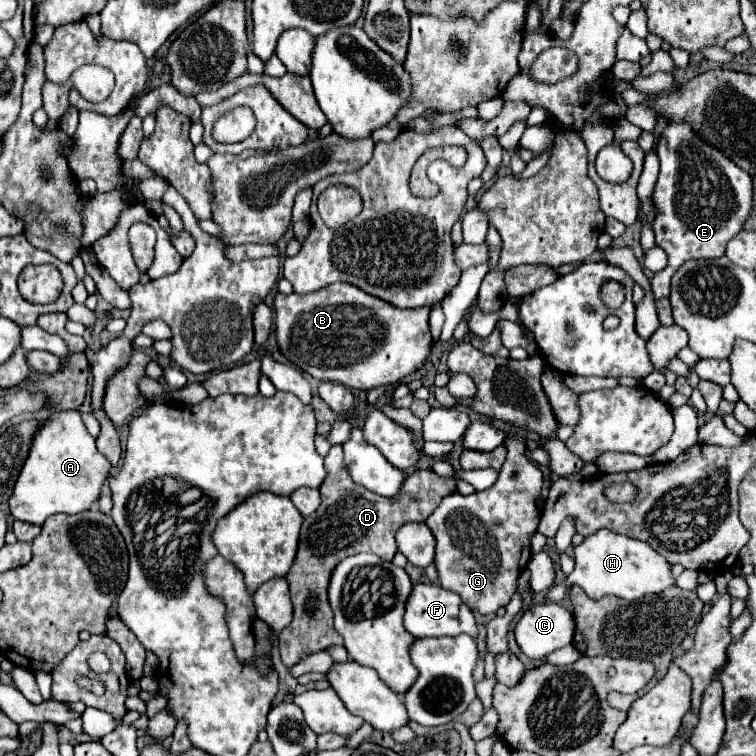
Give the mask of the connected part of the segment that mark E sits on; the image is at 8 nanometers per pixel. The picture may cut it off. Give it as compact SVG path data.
M669 123L657 143L657 155L661 161L659 179L655 183L655 207L657 217L653 221L655 243L661 245L669 257L667 267L653 277L655 299L669 297L669 281L687 259L699 257L723 257L725 245L735 237L745 219L751 213L751 175L737 167L723 151L703 141L691 123Z

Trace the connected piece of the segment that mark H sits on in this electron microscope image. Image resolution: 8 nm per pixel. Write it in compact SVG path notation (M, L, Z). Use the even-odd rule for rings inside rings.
M599 529L591 537L585 537L581 545L573 547L575 569L566 579L549 589L547 599L561 601L571 585L579 585L591 599L601 599L605 595L615 595L627 601L641 599L645 595L659 593L673 585L669 563L655 553L647 543L631 539L627 535L617 535L609 529Z

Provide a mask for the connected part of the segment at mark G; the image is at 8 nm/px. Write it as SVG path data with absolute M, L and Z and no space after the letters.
M521 435L507 437L505 447L509 451L507 461L491 489L467 497L451 493L425 521L437 539L435 565L441 587L455 591L465 605L481 615L495 613L509 603L517 579L531 559L529 537L539 525L535 501L543 489L543 473L523 457L525 443Z

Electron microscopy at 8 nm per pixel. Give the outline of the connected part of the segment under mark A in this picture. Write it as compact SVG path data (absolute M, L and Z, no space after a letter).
M55 411L35 431L29 457L15 481L9 509L15 519L43 525L55 513L79 513L93 507L107 479L109 461L97 451L95 439L81 421L79 411Z

